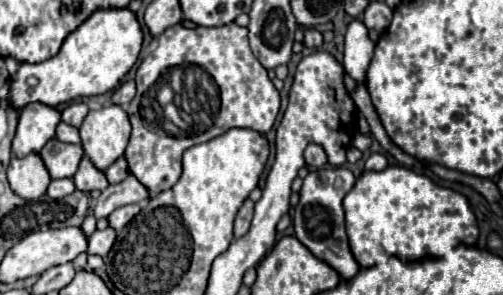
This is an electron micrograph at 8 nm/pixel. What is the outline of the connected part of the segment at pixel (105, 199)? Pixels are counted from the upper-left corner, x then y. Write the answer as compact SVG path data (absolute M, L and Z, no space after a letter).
M130 174L124 182L108 186L100 194L100 198L96 200L96 206L94 206L94 216L96 216L96 220L106 218L114 208L120 208L126 204L140 204L148 196L150 196L148 190Z

